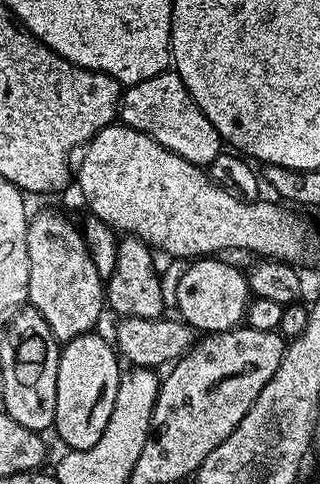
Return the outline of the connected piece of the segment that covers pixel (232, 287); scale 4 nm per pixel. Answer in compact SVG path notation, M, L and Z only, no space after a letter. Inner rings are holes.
M211 255L192 260L188 264L191 266L180 275L179 282L175 285L178 316L203 335L240 328L247 316L247 307L253 300L246 272L223 260L227 259L216 259Z

